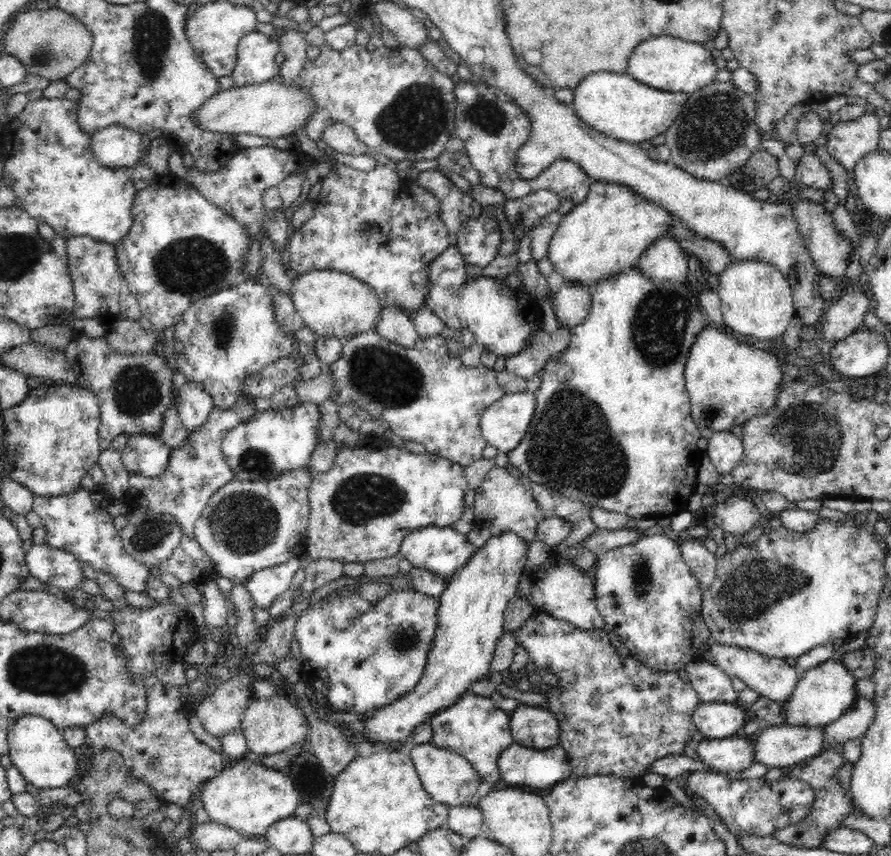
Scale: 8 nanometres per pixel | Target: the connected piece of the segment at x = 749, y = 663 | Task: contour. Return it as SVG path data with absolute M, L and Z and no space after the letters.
M714 640L709 649L712 659L730 679L739 678L746 684L746 687L758 693L759 696L765 697L773 702L780 704L787 703L792 698L792 692L800 680L799 670L790 664L786 664L782 658L761 657L750 651L742 651L736 648L722 646Z

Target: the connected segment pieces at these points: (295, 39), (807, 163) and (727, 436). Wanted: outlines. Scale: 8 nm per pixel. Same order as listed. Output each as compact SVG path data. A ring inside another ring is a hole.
M292 29L285 31L281 38L276 36L276 40L280 43L280 51L284 54L284 61L279 67L276 77L298 84L296 80L308 61L306 58L306 33L300 33L296 29Z
M804 152L796 166L796 178L808 188L822 191L830 191L833 188L829 170L814 152Z
M715 431L708 439L706 454L720 474L731 473L744 455L742 439L731 431Z

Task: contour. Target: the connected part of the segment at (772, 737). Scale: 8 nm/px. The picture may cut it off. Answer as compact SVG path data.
M764 725L753 737L756 761L771 768L795 768L824 751L827 728Z

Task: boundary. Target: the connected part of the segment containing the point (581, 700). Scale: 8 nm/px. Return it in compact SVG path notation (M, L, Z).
M535 612L512 633L517 645L526 649L529 660L560 678L560 690L550 690L546 708L550 708L560 724L559 745L566 750L572 775L642 777L656 759L682 754L684 742L697 731L693 715L700 700L691 684L684 682L677 672L653 670L630 656L623 659L610 643L607 628L582 630Z

